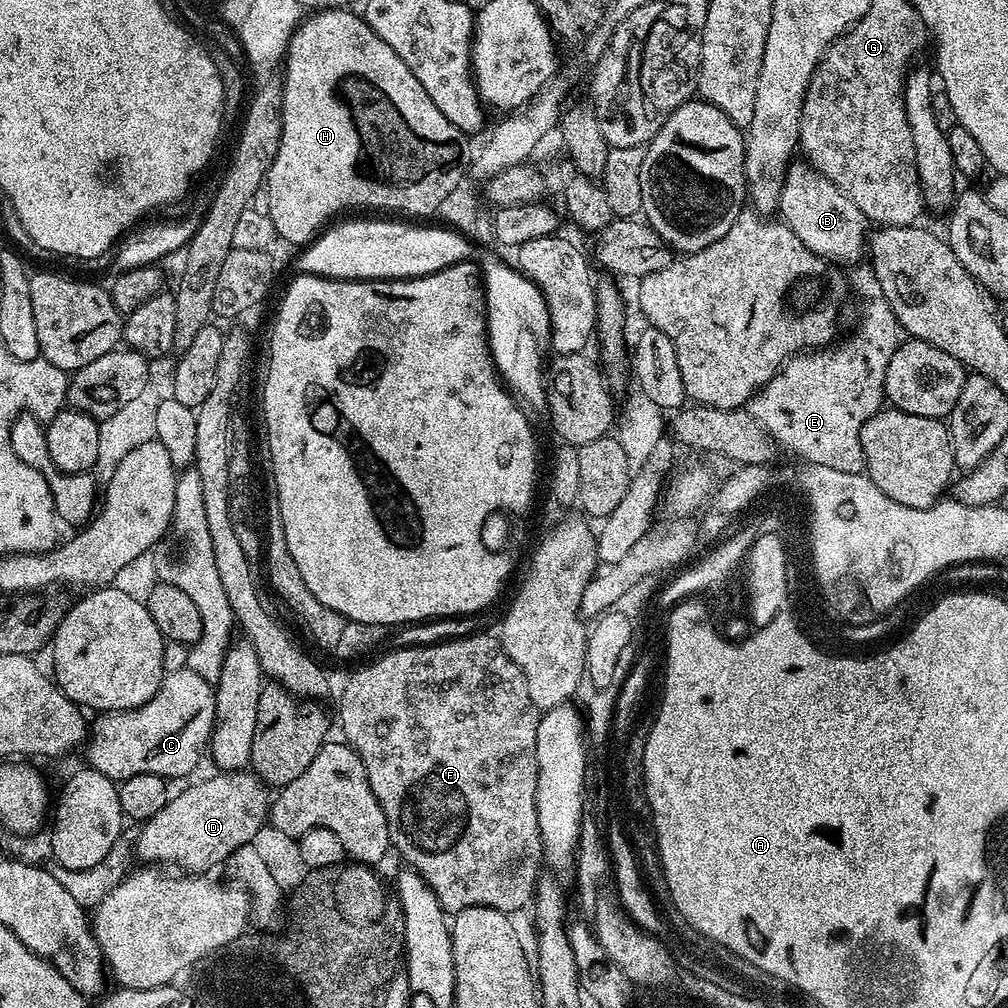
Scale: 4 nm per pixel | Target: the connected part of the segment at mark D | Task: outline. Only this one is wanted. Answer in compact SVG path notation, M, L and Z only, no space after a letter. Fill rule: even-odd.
M245 770L243 772L217 771L216 776L209 780L200 780L189 788L184 788L180 793L173 795L154 814L154 818L143 821L140 837L134 840L134 852L152 866L168 866L164 864L177 864L177 869L188 874L208 874L227 862L239 848L247 848L252 840L260 832L260 827L266 824L270 816L270 792L263 780L256 777L255 772Z

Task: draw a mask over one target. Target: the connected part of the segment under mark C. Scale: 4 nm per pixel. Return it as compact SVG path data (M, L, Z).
M183 668L165 675L160 689L140 708L131 712L106 712L95 717L90 724L90 735L86 741L88 748L87 767L106 774L106 778L122 781L134 774L158 774L165 778L184 776L196 768L200 755L205 755L208 738L212 734L212 719L216 717L216 694L213 685L202 674Z

